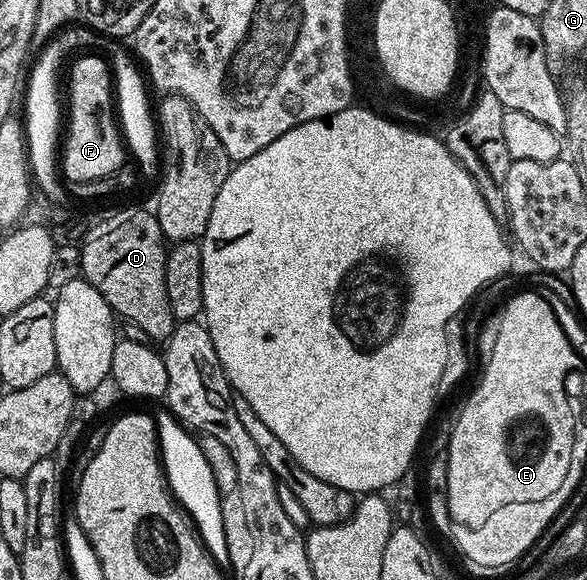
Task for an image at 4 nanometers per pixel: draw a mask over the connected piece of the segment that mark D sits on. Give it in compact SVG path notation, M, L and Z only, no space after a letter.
M124 208L113 216L108 216L104 221L100 220L95 225L80 248L82 254L82 276L90 281L94 290L106 298L106 302L112 307L113 313L121 321L134 323L140 326L148 335L149 341L167 341L172 331L176 329L177 321L170 310L168 291L166 290L166 266L168 252L166 241L160 224L151 211L144 208Z

